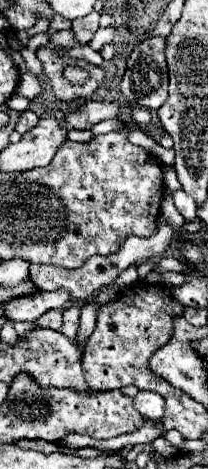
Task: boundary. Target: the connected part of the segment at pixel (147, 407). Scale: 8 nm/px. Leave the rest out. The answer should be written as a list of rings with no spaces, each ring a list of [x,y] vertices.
[[[139,392],[135,396],[135,408],[145,418],[163,418],[163,414],[165,414],[165,400],[157,392]]]

